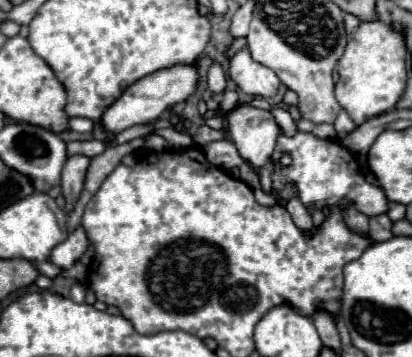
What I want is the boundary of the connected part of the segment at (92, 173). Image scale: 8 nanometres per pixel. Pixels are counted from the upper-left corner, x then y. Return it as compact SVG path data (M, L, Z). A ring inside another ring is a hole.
M134 139L130 143L124 143L124 145L116 145L116 147L108 147L104 153L96 155L92 161L90 161L90 167L88 167L88 175L86 175L86 185L84 185L84 191L88 195L94 195L100 185L104 183L104 179L114 171L114 167L122 161L124 155L128 153L134 153L136 149L140 149L144 145L144 139Z

